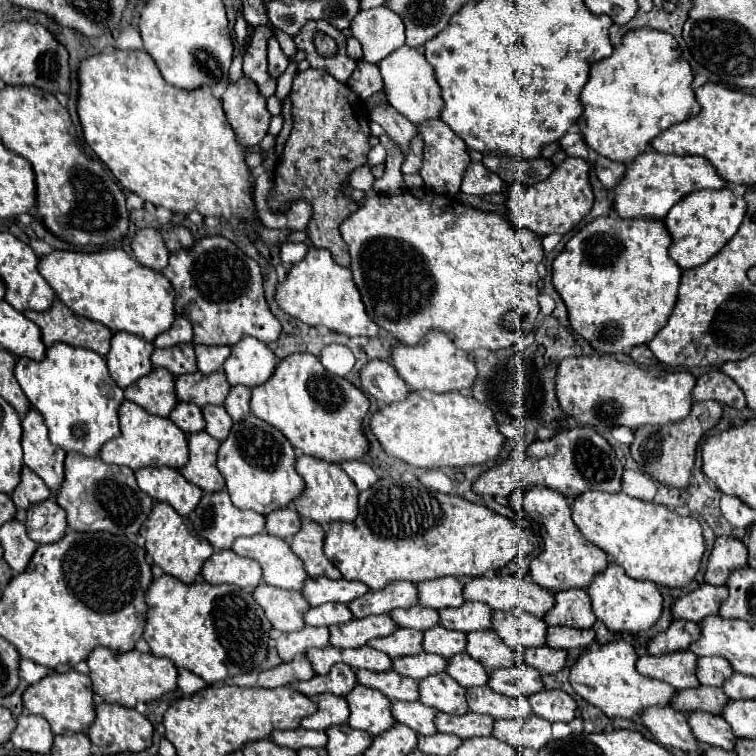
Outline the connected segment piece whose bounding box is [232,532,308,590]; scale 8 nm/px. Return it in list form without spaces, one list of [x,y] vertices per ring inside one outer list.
[[[266,532],[250,538],[238,538],[232,550],[240,556],[260,562],[264,582],[270,586],[284,590],[302,590],[304,582],[308,580],[302,560],[292,552],[288,542]]]

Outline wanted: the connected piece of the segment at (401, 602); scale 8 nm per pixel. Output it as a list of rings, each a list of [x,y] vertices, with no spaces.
[[[396,582],[386,590],[372,592],[366,598],[358,598],[358,602],[350,602],[354,618],[368,618],[374,614],[390,614],[396,608],[412,608],[418,604],[418,588],[412,582]]]

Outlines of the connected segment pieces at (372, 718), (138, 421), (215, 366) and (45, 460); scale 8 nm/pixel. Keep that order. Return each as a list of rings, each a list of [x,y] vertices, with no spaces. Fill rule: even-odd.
[[[356,686],[348,696],[350,718],[348,724],[356,730],[364,730],[372,736],[380,736],[396,724],[396,718],[390,712],[390,700],[378,692],[364,686]]]
[[[124,400],[120,406],[120,430],[122,434],[118,436],[118,440],[114,438],[106,442],[100,450],[100,458],[108,464],[122,464],[132,470],[148,466],[168,466],[180,470],[182,466],[186,466],[186,460],[190,458],[188,436],[170,418],[152,416],[130,400]]]
[[[196,346],[198,370],[202,374],[220,372],[228,356],[230,356],[230,348],[228,346]]]
[[[30,410],[22,420],[22,448],[24,448],[24,464],[36,472],[44,484],[56,496],[58,488],[64,482],[64,458],[66,452],[54,446],[48,440],[48,430],[42,422],[42,416],[36,410]]]

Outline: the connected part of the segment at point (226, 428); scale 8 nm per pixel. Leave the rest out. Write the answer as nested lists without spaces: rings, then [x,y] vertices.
[[[204,406],[204,420],[206,420],[206,432],[214,436],[216,440],[224,442],[230,434],[232,418],[226,414],[224,406]]]

